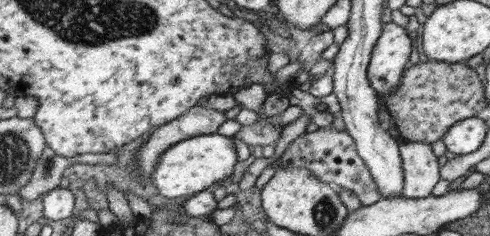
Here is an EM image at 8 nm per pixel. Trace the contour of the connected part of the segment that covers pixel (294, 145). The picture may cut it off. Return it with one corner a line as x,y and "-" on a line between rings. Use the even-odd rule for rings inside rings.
317,127
313,132
303,132
296,137
288,148
275,159
273,167
287,169
287,167
299,167
309,171
313,177
331,187
344,188
352,192
361,206
371,206
380,198
378,186
371,180
371,176
357,155
353,140
347,131
337,131
330,127

